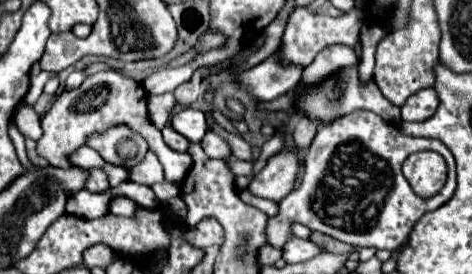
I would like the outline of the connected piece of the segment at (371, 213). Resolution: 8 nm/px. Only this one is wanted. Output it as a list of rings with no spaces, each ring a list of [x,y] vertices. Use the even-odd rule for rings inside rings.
[[[354,111],[316,133],[306,153],[302,185],[284,197],[280,201],[278,215],[268,219],[266,241],[268,245],[280,249],[288,239],[292,239],[292,225],[302,223],[312,231],[326,233],[356,247],[396,251],[400,243],[408,239],[412,227],[424,217],[424,213],[442,207],[454,195],[454,189],[456,165],[446,145],[438,139],[408,137],[392,123],[386,123],[370,111]],[[416,151],[436,151],[448,165],[448,179],[444,187],[426,199],[418,197],[402,175],[402,163]]]

